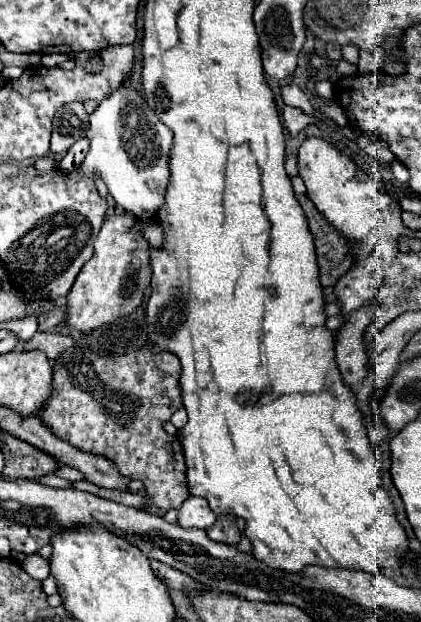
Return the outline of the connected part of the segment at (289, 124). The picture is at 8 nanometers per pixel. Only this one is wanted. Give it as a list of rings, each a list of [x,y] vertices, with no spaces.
[[[293,106],[283,108],[283,124],[291,136],[297,136],[311,122],[313,122],[313,118],[307,116],[305,112],[301,112],[299,108],[293,108]]]

